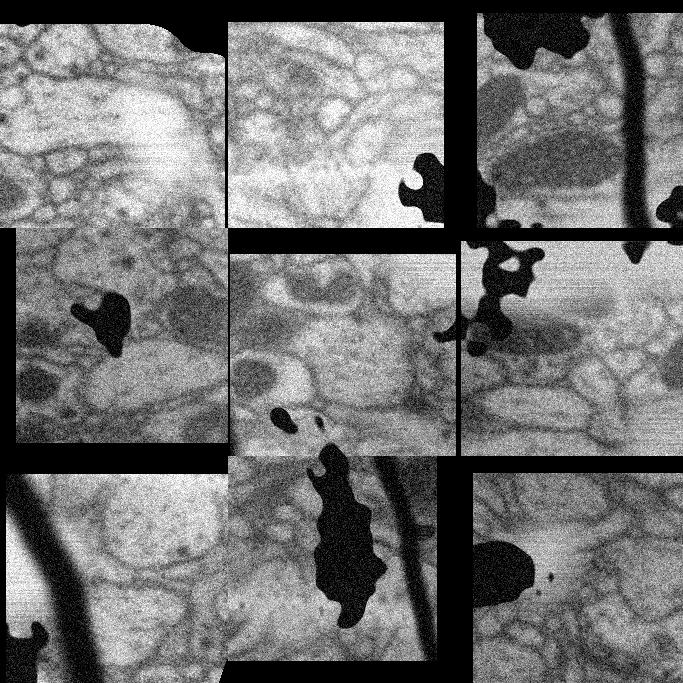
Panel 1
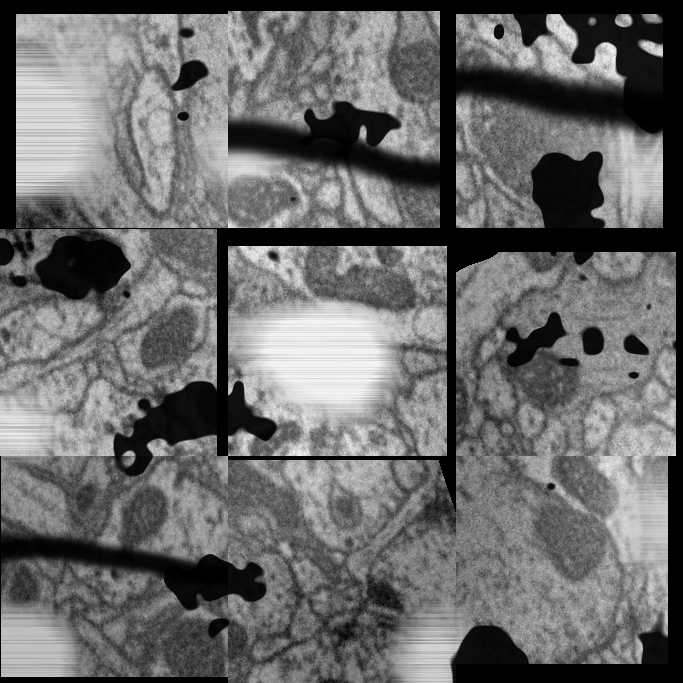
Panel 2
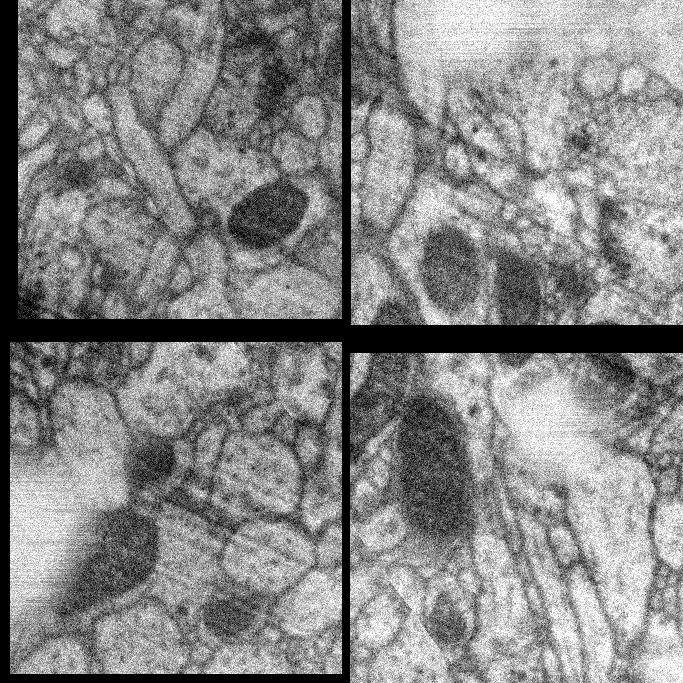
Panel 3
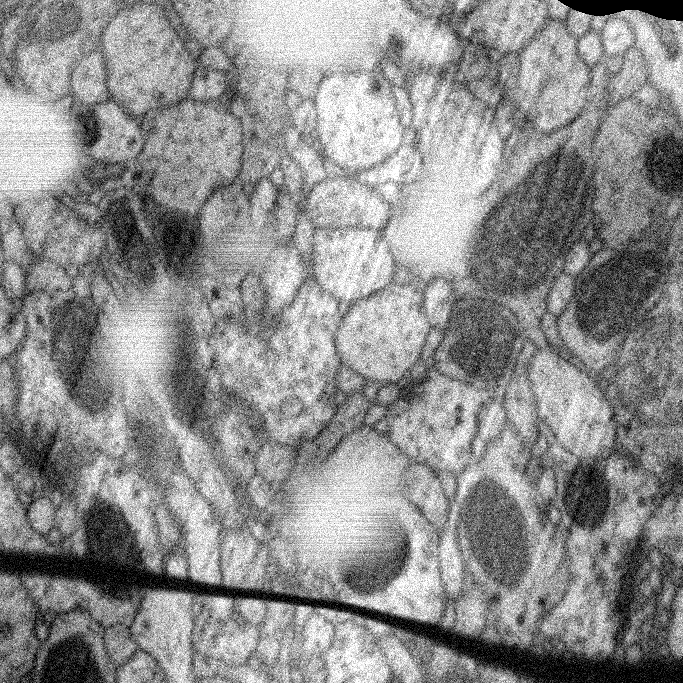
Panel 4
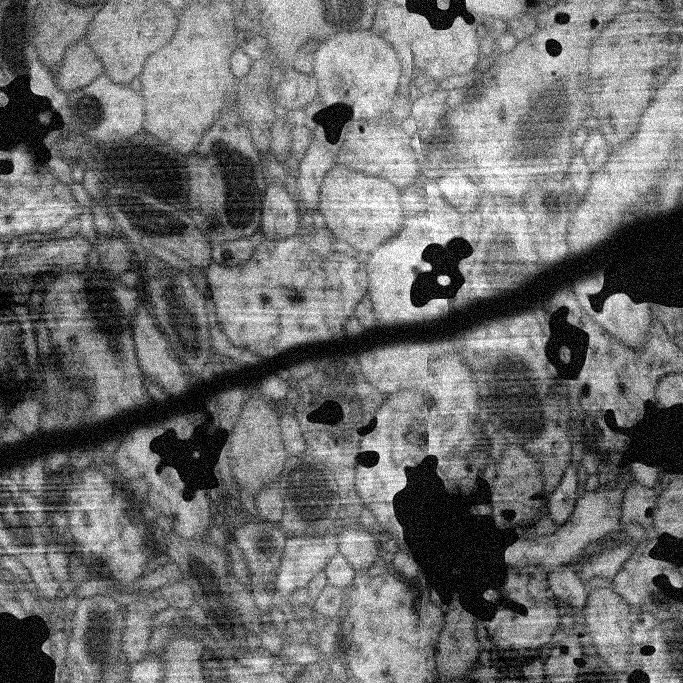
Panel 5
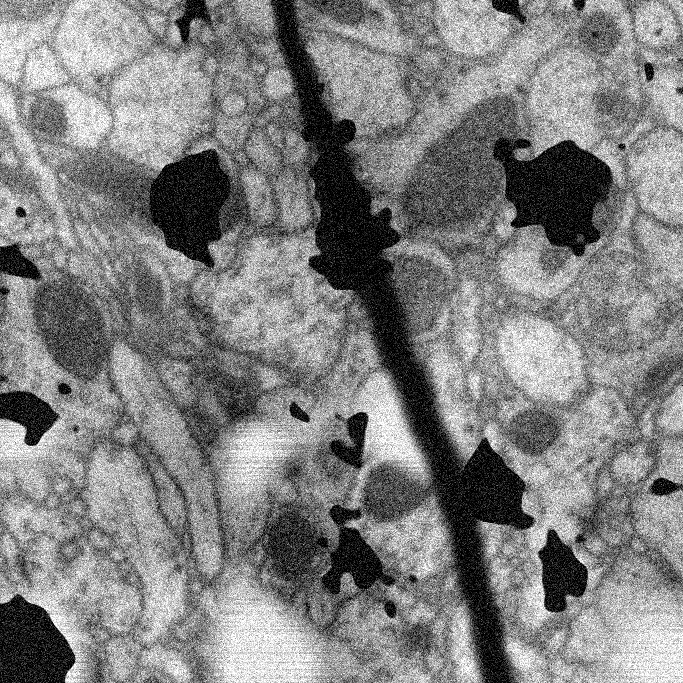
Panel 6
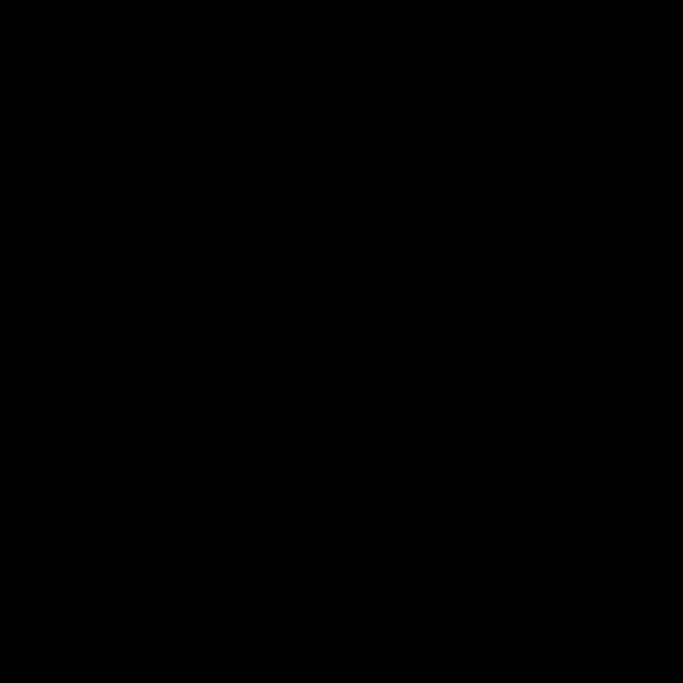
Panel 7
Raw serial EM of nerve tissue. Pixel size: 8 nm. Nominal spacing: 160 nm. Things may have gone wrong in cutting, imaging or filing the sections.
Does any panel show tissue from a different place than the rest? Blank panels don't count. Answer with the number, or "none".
2

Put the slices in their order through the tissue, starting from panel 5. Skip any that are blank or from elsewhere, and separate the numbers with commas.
5, 6, 4, 1, 3

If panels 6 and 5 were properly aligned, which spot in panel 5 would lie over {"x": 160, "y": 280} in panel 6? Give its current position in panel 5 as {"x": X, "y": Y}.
{"x": 184, "y": 272}

